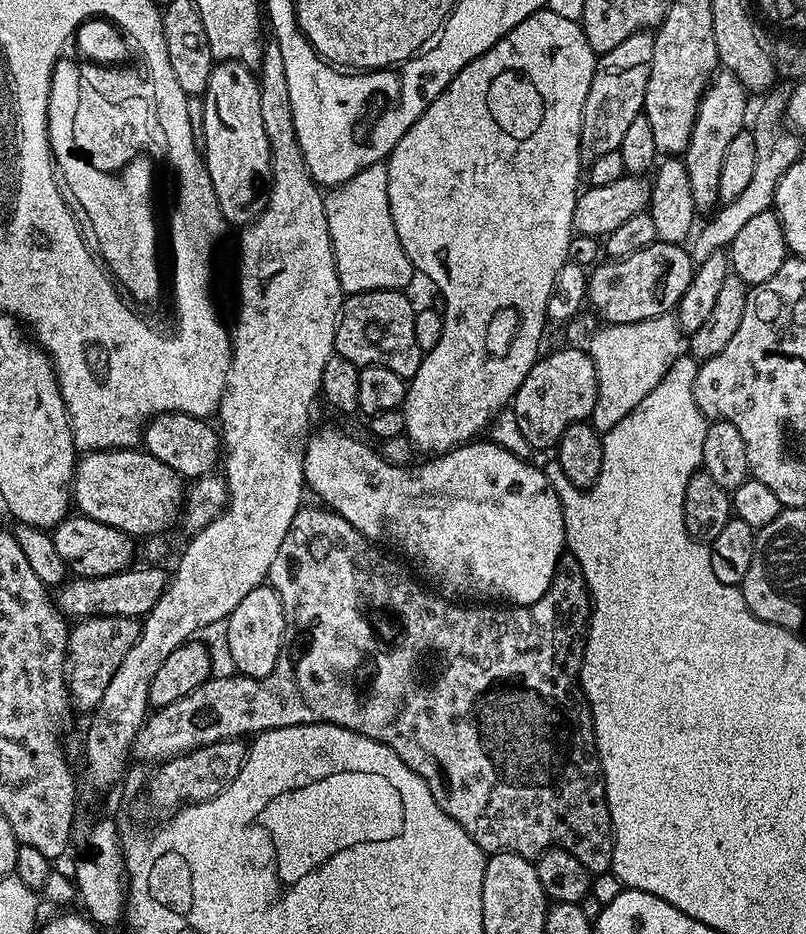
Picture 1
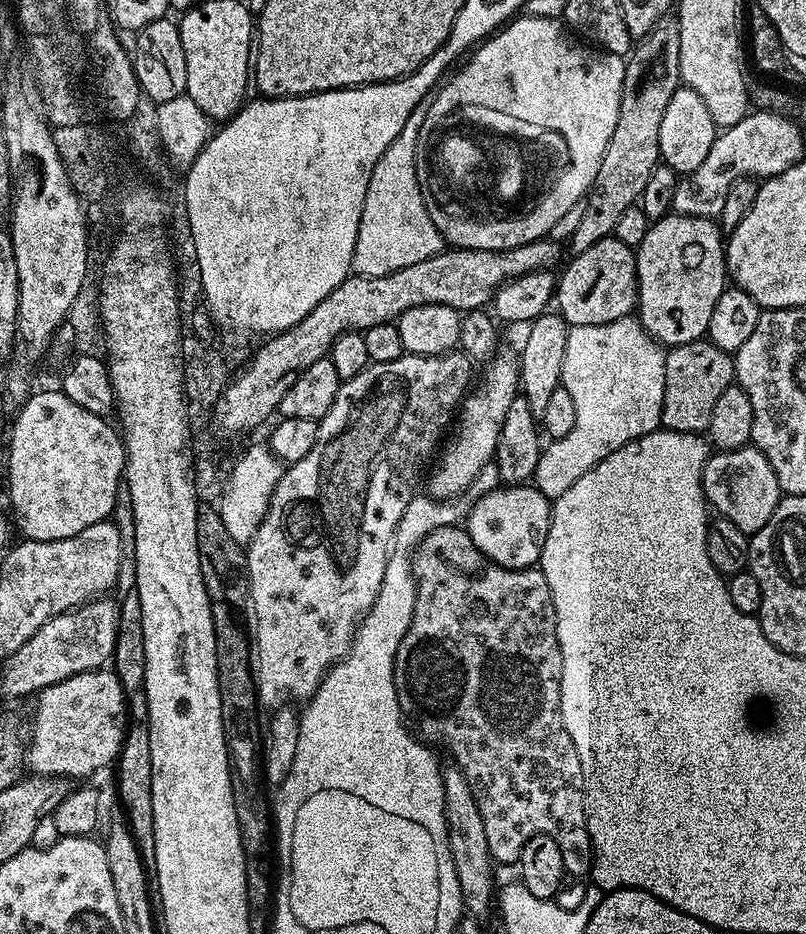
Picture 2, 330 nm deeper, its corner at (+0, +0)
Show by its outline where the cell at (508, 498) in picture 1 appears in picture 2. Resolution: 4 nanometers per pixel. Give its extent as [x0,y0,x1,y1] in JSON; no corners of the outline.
[466,483,552,568]

